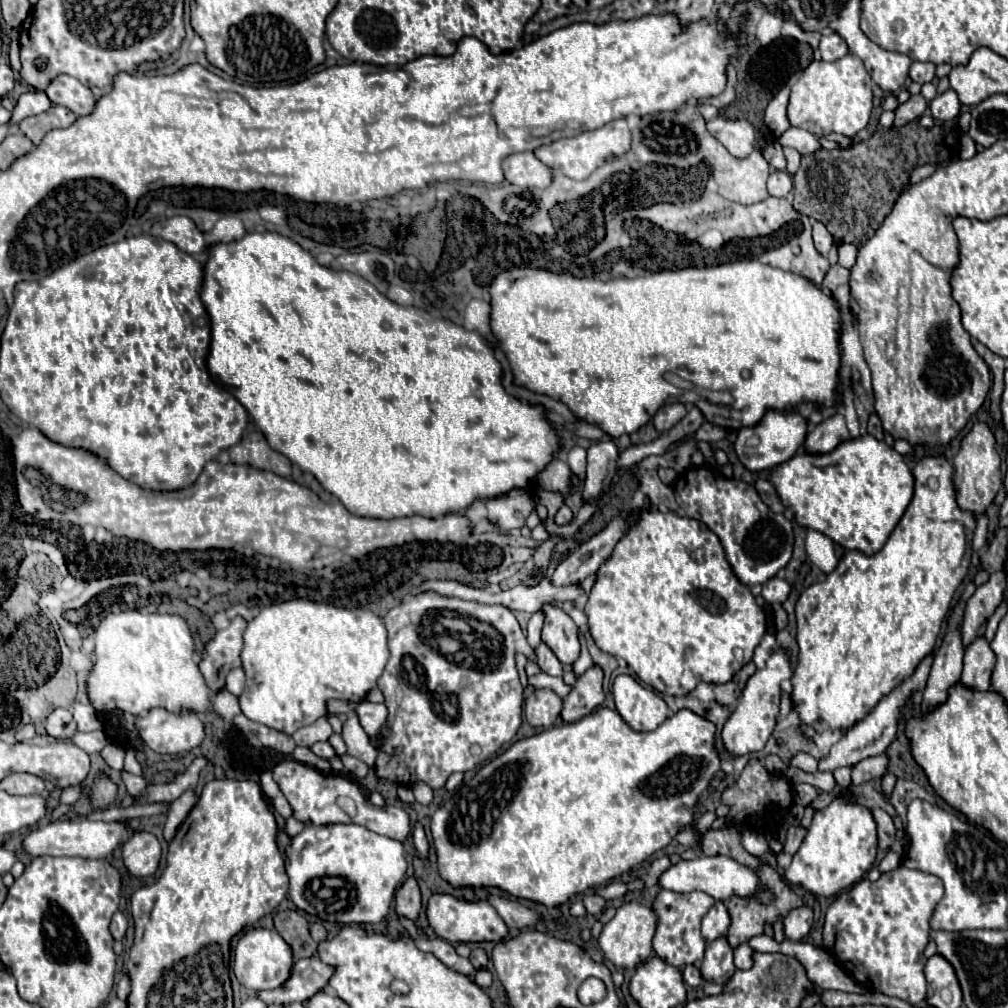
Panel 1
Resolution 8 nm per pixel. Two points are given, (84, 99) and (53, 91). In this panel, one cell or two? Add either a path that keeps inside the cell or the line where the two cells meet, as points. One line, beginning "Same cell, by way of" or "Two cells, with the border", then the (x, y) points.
Same cell, by way of (76, 99), (59, 86)

